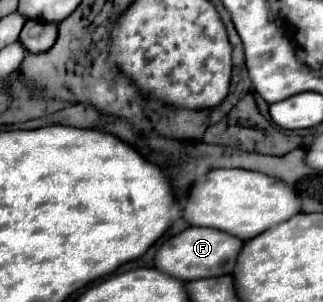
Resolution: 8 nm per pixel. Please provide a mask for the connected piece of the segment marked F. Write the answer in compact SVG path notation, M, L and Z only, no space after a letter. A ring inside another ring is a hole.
M186 228L184 232L174 234L162 242L162 246L156 250L154 266L158 266L160 272L170 272L170 276L178 276L184 282L224 276L232 272L242 244L244 242L240 238L214 228Z

